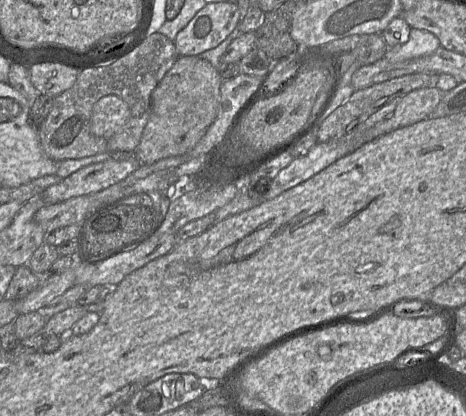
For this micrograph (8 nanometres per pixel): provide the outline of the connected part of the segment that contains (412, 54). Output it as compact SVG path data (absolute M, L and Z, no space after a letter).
M411 28L408 41L389 49L385 57L391 62L401 62L430 55L440 47L439 39L431 32Z

